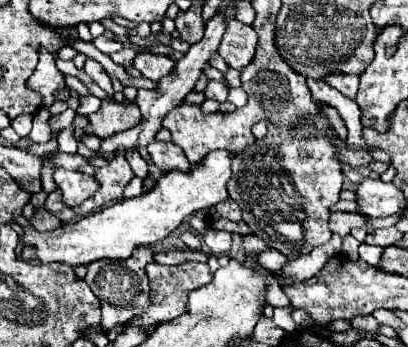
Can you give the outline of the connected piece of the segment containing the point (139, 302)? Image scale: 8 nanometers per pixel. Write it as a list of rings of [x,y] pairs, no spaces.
[[[137,247],[129,259],[121,259],[113,263],[101,259],[97,263],[87,265],[85,281],[101,301],[101,327],[105,331],[111,331],[115,325],[127,325],[133,317],[141,315],[141,311],[149,309],[151,285],[149,285],[149,277],[145,275],[145,265],[155,261],[153,255],[155,253],[151,247]]]

